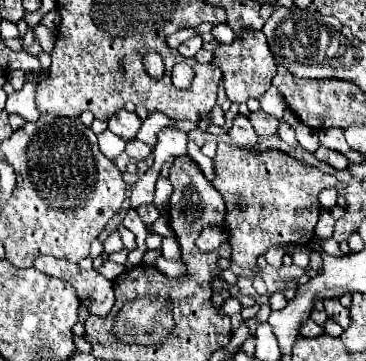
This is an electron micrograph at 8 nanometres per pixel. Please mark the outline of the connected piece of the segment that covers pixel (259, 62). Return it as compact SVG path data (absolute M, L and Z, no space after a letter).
M263 32L249 34L249 38L241 38L241 42L233 42L233 44L221 44L219 42L217 48L213 50L213 64L221 68L227 100L235 102L235 104L243 104L249 98L259 100L269 90L271 80L277 72L277 66L273 62L273 56L269 52L269 46L265 42Z

